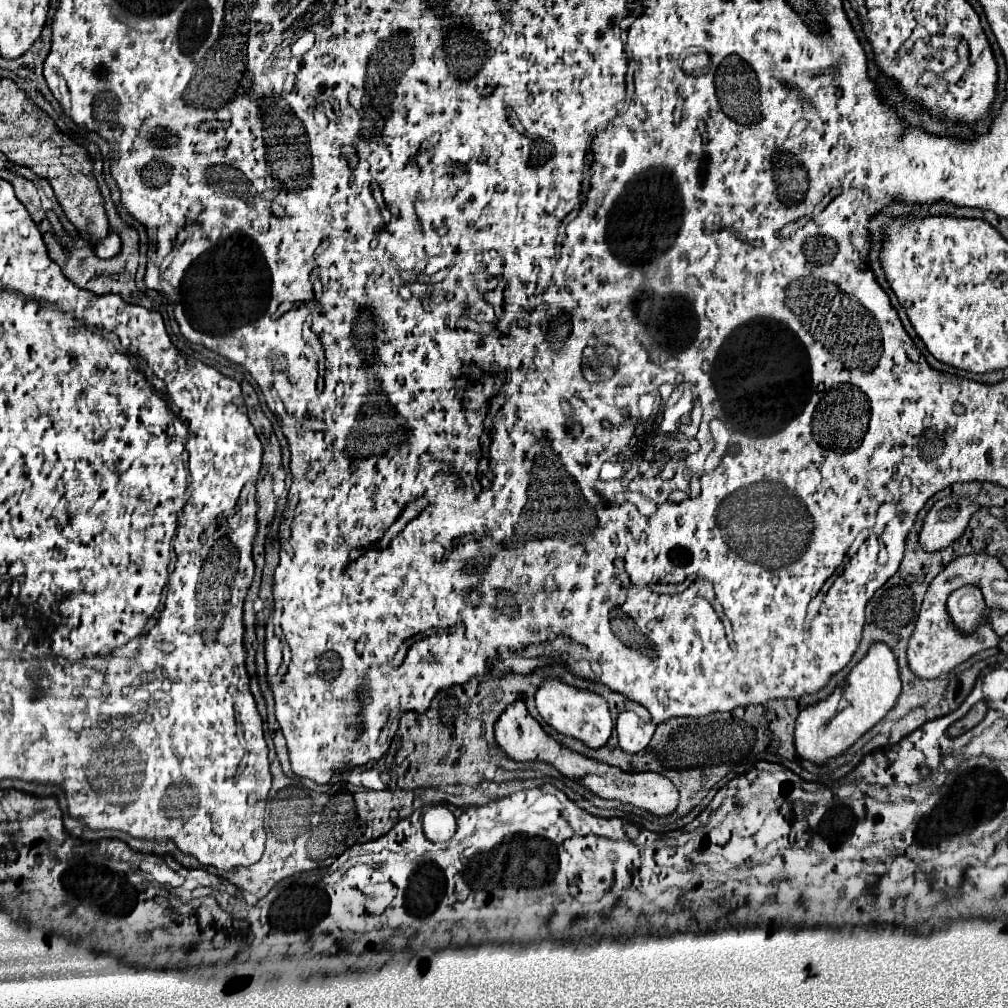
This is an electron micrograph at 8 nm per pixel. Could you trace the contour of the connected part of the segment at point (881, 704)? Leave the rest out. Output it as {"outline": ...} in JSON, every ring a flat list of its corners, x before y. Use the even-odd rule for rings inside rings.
{"outline":[[875,643,850,675,855,675,851,687,837,687,829,699,805,707,799,713,795,725,795,747,801,759,807,759,815,765,825,765,827,761,843,755,861,735,865,735,895,707,901,695,901,679,897,659,885,643],[843,699,849,705,843,705]]}

